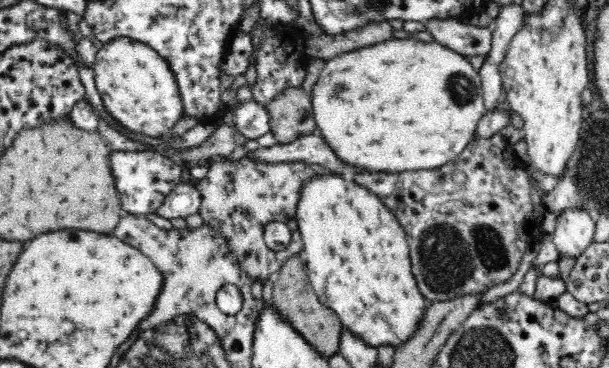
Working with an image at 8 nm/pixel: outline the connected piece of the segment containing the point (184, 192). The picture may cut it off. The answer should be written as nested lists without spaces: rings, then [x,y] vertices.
[[[181,182],[169,192],[156,213],[168,219],[186,218],[199,212],[201,201],[200,191],[193,184]]]

